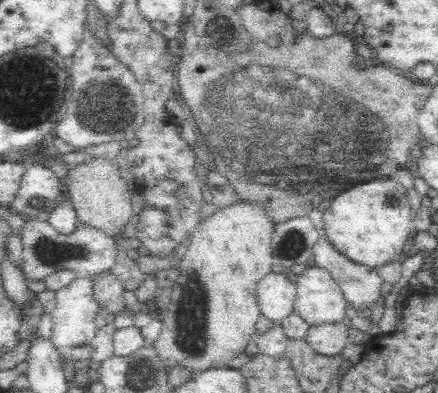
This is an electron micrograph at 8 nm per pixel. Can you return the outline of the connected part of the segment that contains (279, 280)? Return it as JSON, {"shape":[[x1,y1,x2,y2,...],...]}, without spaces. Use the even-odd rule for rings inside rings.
{"shape":[[270,272,257,283,257,302,261,315,278,322,294,311,296,284,291,276]]}

